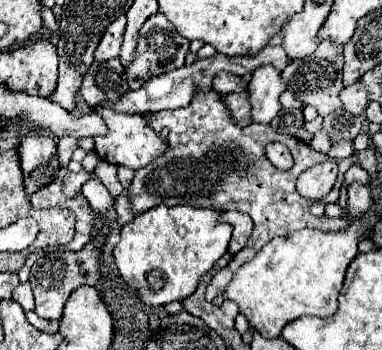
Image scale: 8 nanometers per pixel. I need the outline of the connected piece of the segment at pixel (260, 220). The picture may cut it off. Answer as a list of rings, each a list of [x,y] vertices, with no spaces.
[[[215,90],[199,92],[187,108],[163,110],[155,116],[145,116],[145,120],[153,130],[167,134],[169,148],[155,162],[135,172],[127,190],[133,214],[147,212],[159,204],[191,204],[203,208],[211,206],[213,210],[247,212],[253,218],[255,228],[247,246],[209,282],[209,302],[225,290],[237,268],[251,260],[267,242],[307,228],[307,200],[295,190],[295,180],[303,170],[327,160],[327,154],[319,154],[305,142],[283,134],[283,144],[291,150],[295,164],[291,170],[275,168],[265,158],[265,144],[281,140],[281,134],[271,126],[261,124],[239,128],[233,124],[229,110],[223,106],[221,94]]]

